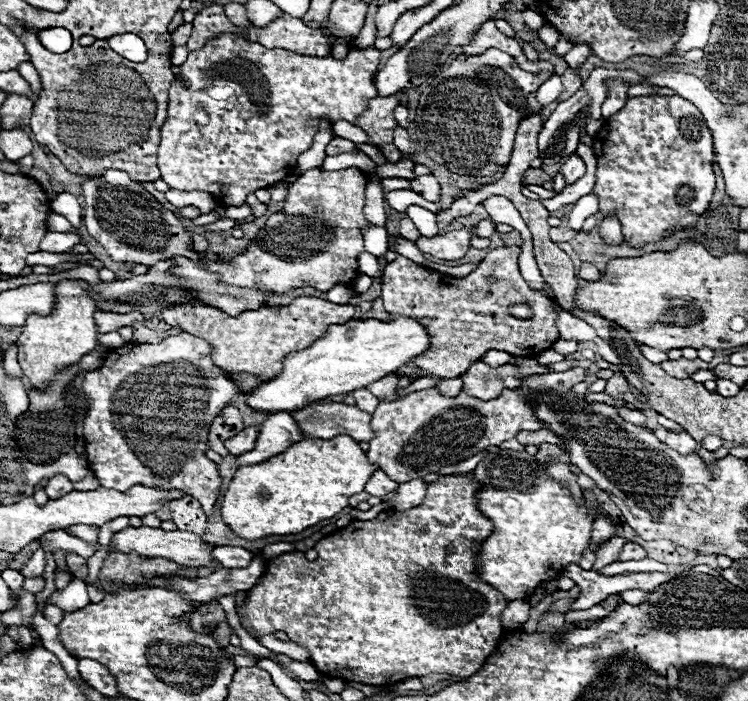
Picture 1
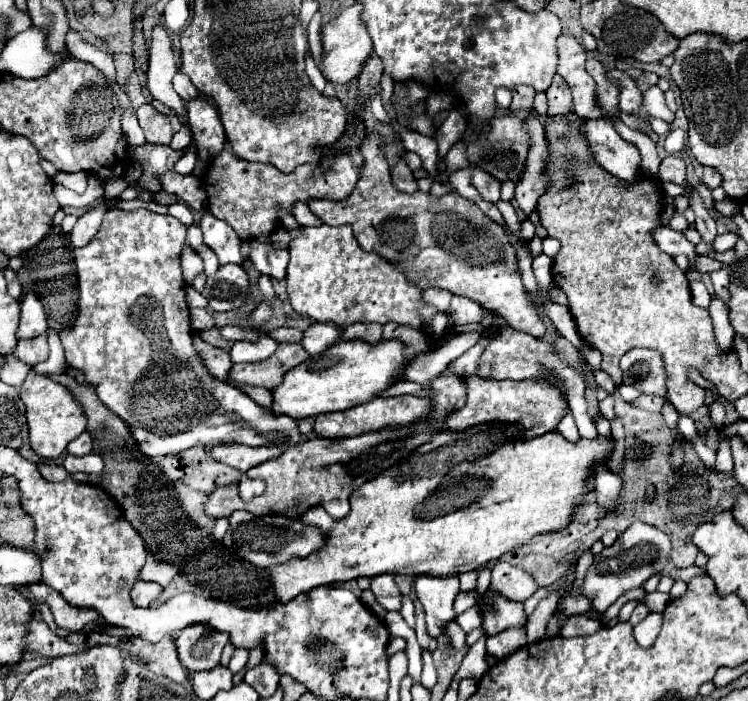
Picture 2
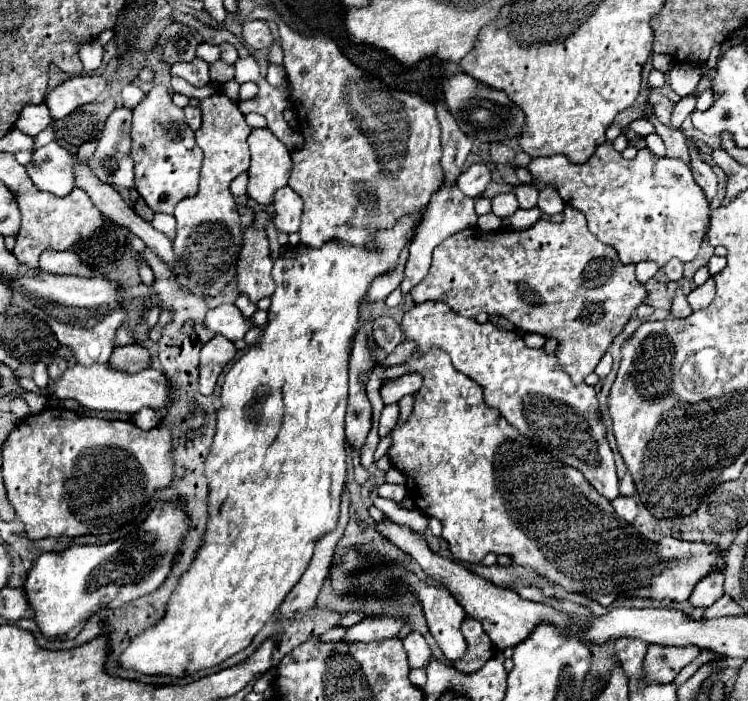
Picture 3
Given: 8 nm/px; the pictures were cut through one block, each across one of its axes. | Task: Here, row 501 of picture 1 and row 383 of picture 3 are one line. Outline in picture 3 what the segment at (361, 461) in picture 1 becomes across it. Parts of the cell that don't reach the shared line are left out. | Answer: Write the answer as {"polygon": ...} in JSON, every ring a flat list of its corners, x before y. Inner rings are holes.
{"polygon":[[406,214,402,216,394,228,384,230,378,228,372,236,372,240,364,246,352,246,342,240,328,240,320,248,312,248,306,244,288,246,286,252,278,254,274,258,274,282,276,290,272,294,272,304,268,308,268,324,262,330,260,342,252,346,236,364,230,368,230,372,224,378,222,384,222,396,220,396,220,408,218,408,218,422,216,422,216,436,212,442,212,450,206,458,206,478,210,488,210,500,208,500,208,530,204,534,204,542,198,550,198,556,190,570,182,576,178,590,174,590,174,596,170,598,170,604,166,608,166,616,162,622,158,622,150,632,144,632,142,636,136,636,134,642,126,648,126,652,118,658,118,664,124,668,132,668,144,674,168,674,168,676,186,676,210,666,220,664,228,656,240,652,250,644,254,634,270,620,274,610,282,604,284,596,290,592,290,588,300,580,302,572,312,560,312,552,316,542,326,534,332,532,338,524,338,512,340,512,340,494,344,490,346,482,346,440,344,440,344,414,346,414,346,388,348,388,348,362,352,352,352,340,358,330,360,320,360,300,368,294,370,284,374,278,390,272,396,268,400,252,412,242,416,236,416,228,422,222,422,214]]}

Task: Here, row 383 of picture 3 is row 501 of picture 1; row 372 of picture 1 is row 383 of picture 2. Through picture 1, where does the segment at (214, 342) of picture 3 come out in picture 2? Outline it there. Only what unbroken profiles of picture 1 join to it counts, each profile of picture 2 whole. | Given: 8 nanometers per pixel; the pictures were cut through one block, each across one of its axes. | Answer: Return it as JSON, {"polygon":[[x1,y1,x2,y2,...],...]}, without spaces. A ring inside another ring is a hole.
{"polygon":[[144,208,136,212,108,210,104,214,98,234,84,248,76,248,74,252,78,292,76,288,70,288,44,298,48,324,54,330,62,328,60,342,68,366,84,372,86,384,94,386,98,398,128,424,144,458,178,454,198,442,278,446,282,450,296,446,302,440,302,434,292,418,276,418,264,412,262,406,236,386,216,380,194,350,190,308,184,300,186,282,182,280,180,268,184,238,186,226,170,214,160,216]]}

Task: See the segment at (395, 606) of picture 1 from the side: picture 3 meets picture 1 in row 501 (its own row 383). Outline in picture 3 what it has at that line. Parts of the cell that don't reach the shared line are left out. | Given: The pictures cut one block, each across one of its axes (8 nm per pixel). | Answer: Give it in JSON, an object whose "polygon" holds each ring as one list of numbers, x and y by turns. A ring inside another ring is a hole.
{"polygon":[[410,342,398,344,388,356,384,350,376,350,378,362,394,366,410,360,408,372,424,374,424,384,416,392,412,416,406,424,394,428,388,456,392,466,404,472,408,498,414,506,420,512,424,510,428,518,438,518,442,522,442,538,450,544,454,558,480,564,488,552,508,554,514,564,528,566,564,590,586,594,602,606,612,604,616,598,632,596,682,602,710,568,722,568,722,554,714,544,678,538,648,542,632,532,630,524,616,516,612,504,600,496,576,468,548,456,546,450,512,428,494,408,488,408,482,398,482,388,454,370,446,352,430,350,422,358,410,358,412,350,414,344]]}

